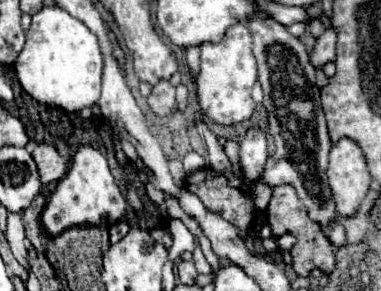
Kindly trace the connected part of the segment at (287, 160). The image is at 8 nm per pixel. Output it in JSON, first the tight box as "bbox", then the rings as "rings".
{"bbox":[247,19,337,229],"rings":[[[253,19],[247,27],[253,33],[253,55],[257,59],[259,81],[265,91],[263,105],[269,113],[269,133],[277,147],[267,159],[261,181],[269,187],[277,187],[279,183],[293,185],[309,217],[323,229],[337,219],[337,211],[325,175],[331,141],[321,109],[319,87],[315,85],[315,67],[309,61],[305,45],[275,19]]]}

